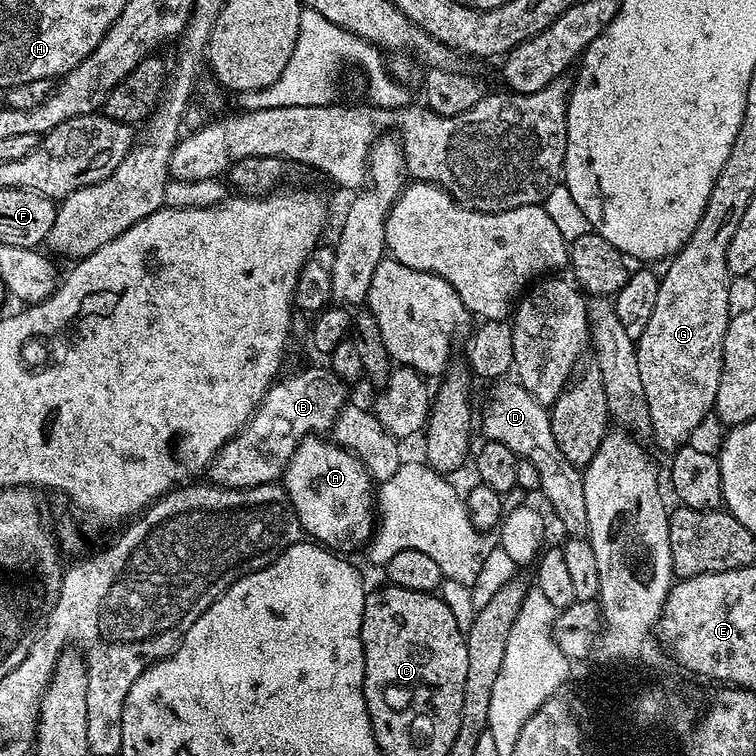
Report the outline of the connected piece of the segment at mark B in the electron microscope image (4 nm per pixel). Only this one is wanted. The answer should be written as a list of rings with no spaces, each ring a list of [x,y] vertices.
[[[328,366],[304,368],[297,376],[286,376],[273,383],[248,423],[212,457],[206,475],[213,485],[221,488],[253,488],[279,481],[296,447],[309,434],[324,434],[333,427],[336,415],[346,403],[344,381],[334,375]]]

